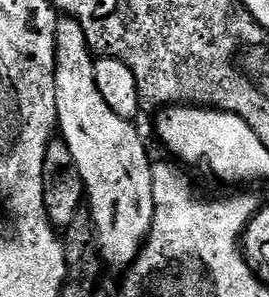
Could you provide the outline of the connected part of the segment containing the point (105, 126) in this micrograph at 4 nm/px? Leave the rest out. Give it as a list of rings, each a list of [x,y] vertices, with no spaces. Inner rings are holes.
[[[61,18],[54,40],[56,127],[60,138],[72,149],[76,169],[80,169],[90,219],[98,236],[100,258],[103,264],[126,269],[137,259],[154,220],[152,158],[135,124],[124,117],[116,117],[100,96],[95,62],[83,27],[75,19]]]

